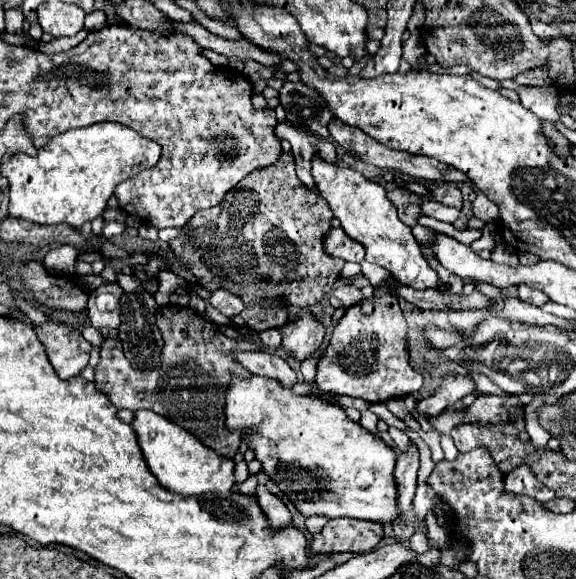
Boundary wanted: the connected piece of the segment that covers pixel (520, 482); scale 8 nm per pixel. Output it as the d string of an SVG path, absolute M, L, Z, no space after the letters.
M520 465L520 467L512 469L504 479L504 489L508 493L528 495L540 503L554 499L554 491L548 491L548 487L544 487L540 483L540 479L536 479L536 475L532 475L532 469L528 465Z

